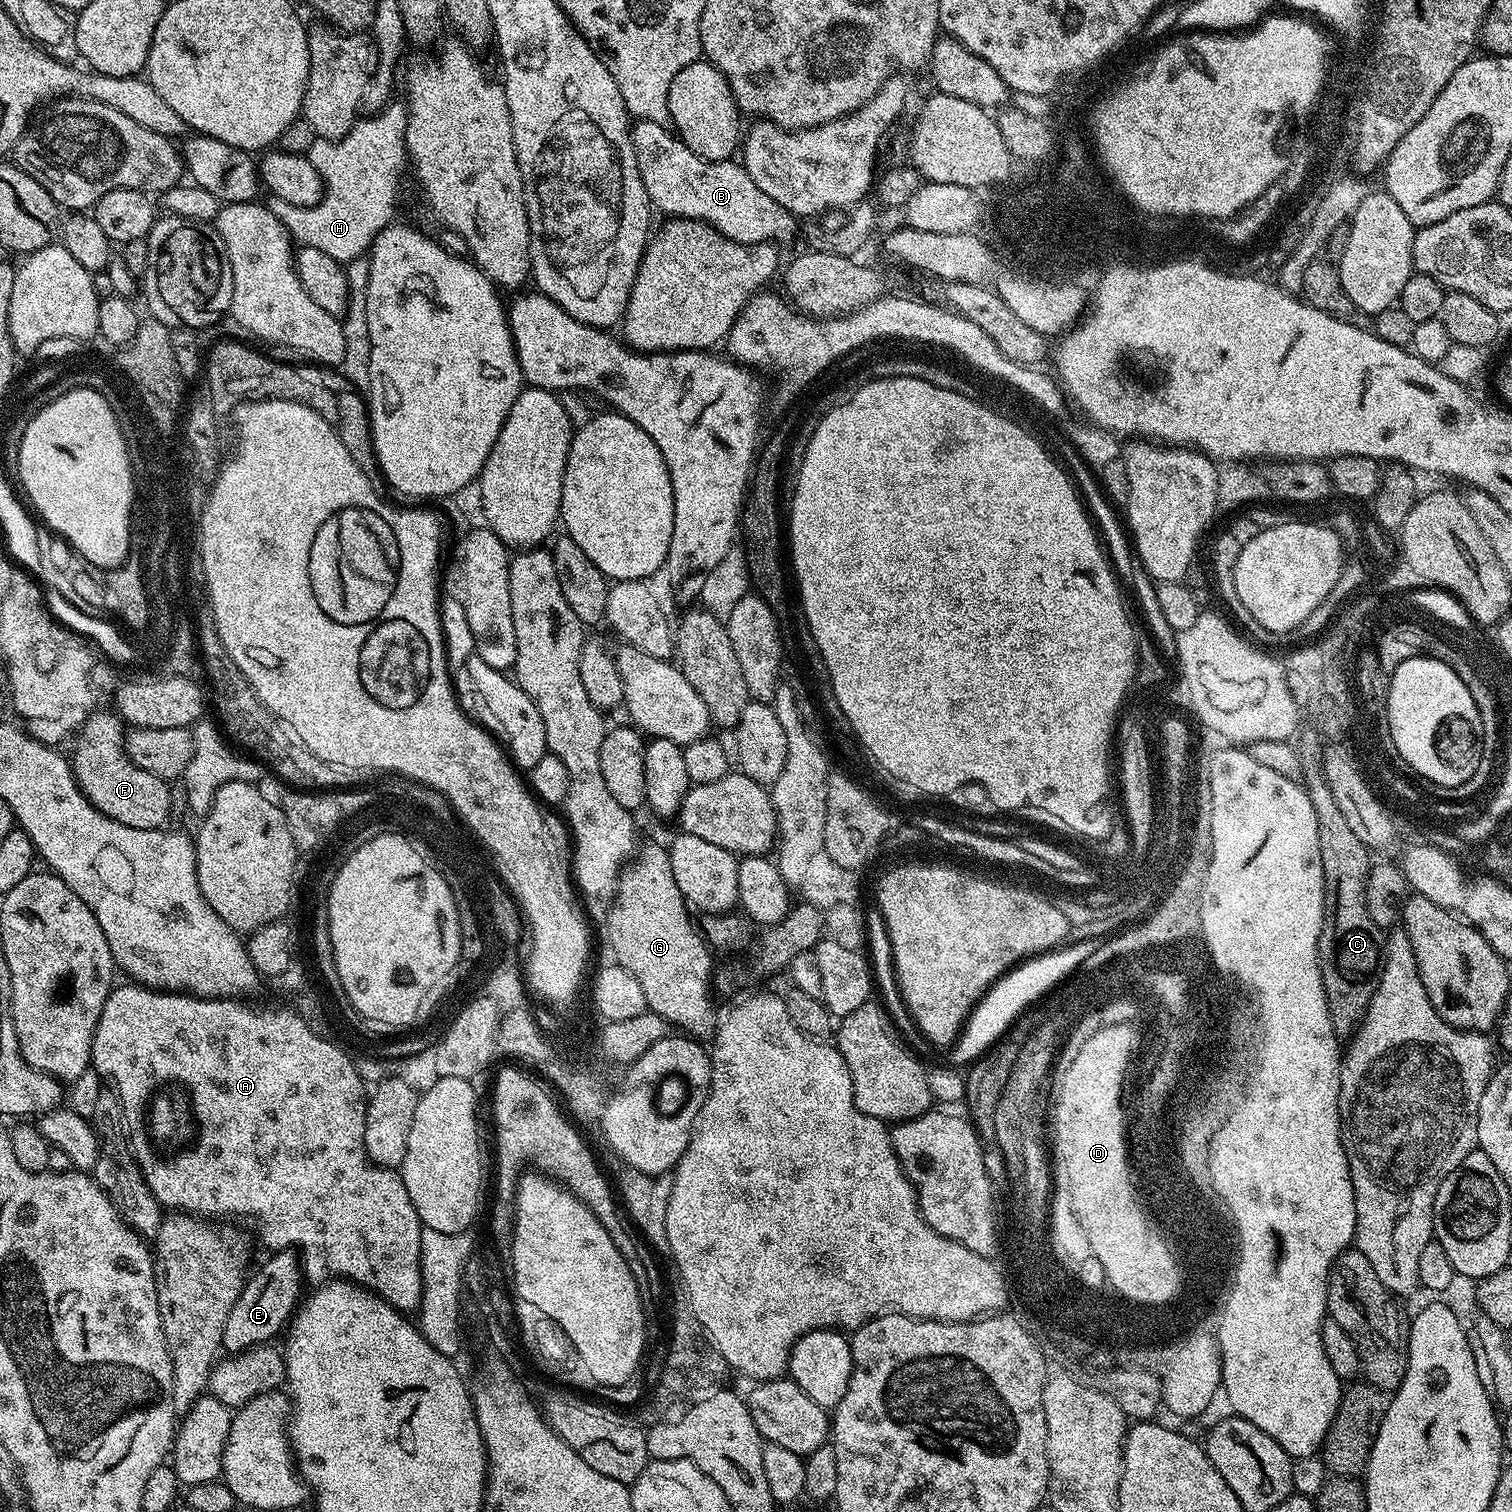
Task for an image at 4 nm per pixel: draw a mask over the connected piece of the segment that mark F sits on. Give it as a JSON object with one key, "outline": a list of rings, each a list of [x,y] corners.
{"outline":[[[93,711],[79,729],[76,753],[71,753],[72,773],[82,794],[103,816],[134,826],[138,830],[164,828],[172,812],[172,792],[169,781],[158,778],[130,762],[124,749],[126,724],[115,711]]]}

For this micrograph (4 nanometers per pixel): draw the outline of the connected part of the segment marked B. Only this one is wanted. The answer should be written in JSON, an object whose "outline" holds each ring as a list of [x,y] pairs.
{"outline":[[[649,120],[637,121],[631,127],[630,134],[639,176],[646,187],[648,200],[659,213],[662,211],[663,215],[674,218],[703,220],[704,223],[718,229],[728,240],[739,244],[783,244],[782,242],[788,242],[793,238],[798,224],[795,216],[774,201],[774,198],[767,197],[758,189],[741,163],[734,160],[714,162],[698,158],[671,129]]]}

